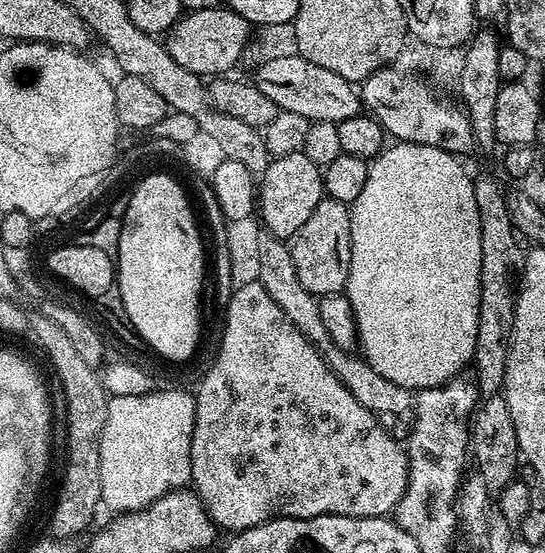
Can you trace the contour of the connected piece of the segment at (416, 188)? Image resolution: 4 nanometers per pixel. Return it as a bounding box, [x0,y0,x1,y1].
[344,142,480,393]

